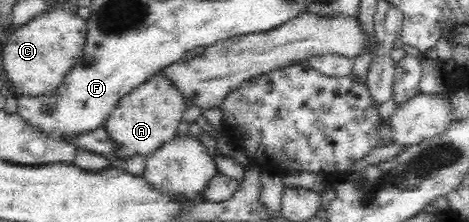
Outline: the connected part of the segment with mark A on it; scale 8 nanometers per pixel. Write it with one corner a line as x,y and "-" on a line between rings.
157,71
147,81
124,95
104,123
109,136
119,144
116,159
127,159
134,155
146,157
164,143
178,137
177,128
182,122
187,104
183,92
163,71

